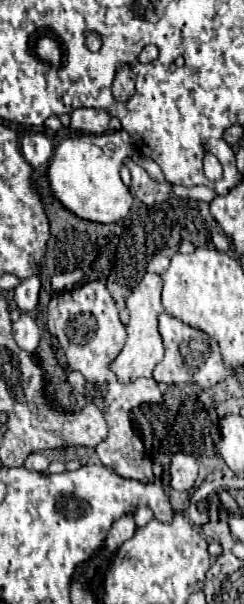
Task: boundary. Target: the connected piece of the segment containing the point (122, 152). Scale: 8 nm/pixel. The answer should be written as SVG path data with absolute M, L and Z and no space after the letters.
M125 130L107 134L83 134L77 138L63 140L49 164L49 182L55 198L73 214L85 220L111 224L125 218L131 210L133 196L129 188L121 182L119 168L127 156L133 154L133 142Z

